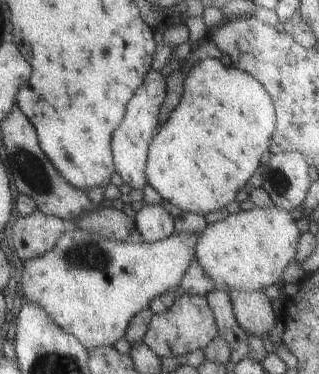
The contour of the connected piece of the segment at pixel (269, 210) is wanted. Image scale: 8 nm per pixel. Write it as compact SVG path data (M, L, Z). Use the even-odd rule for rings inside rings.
M275 205L255 207L229 213L224 219L206 224L195 244L194 257L203 274L215 283L215 288L261 291L281 280L300 236L296 220L287 211Z

